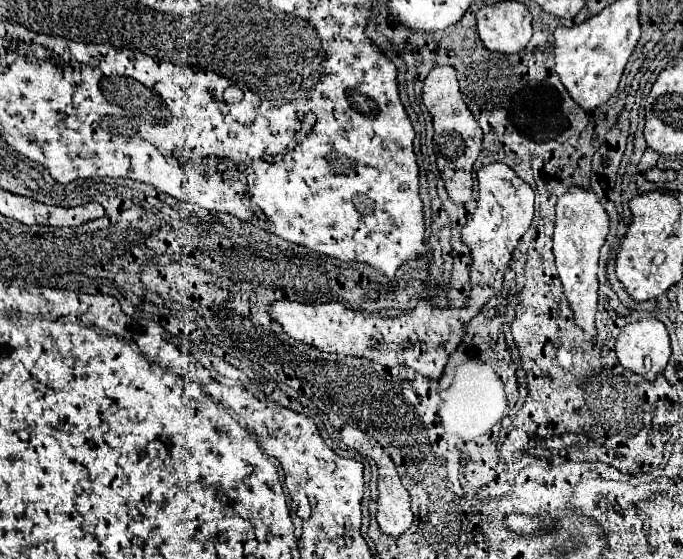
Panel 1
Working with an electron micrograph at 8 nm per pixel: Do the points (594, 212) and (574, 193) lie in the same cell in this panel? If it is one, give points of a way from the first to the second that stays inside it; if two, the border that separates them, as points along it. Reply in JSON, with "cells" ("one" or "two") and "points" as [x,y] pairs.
{"cells":"one","points":[[584,204]]}

